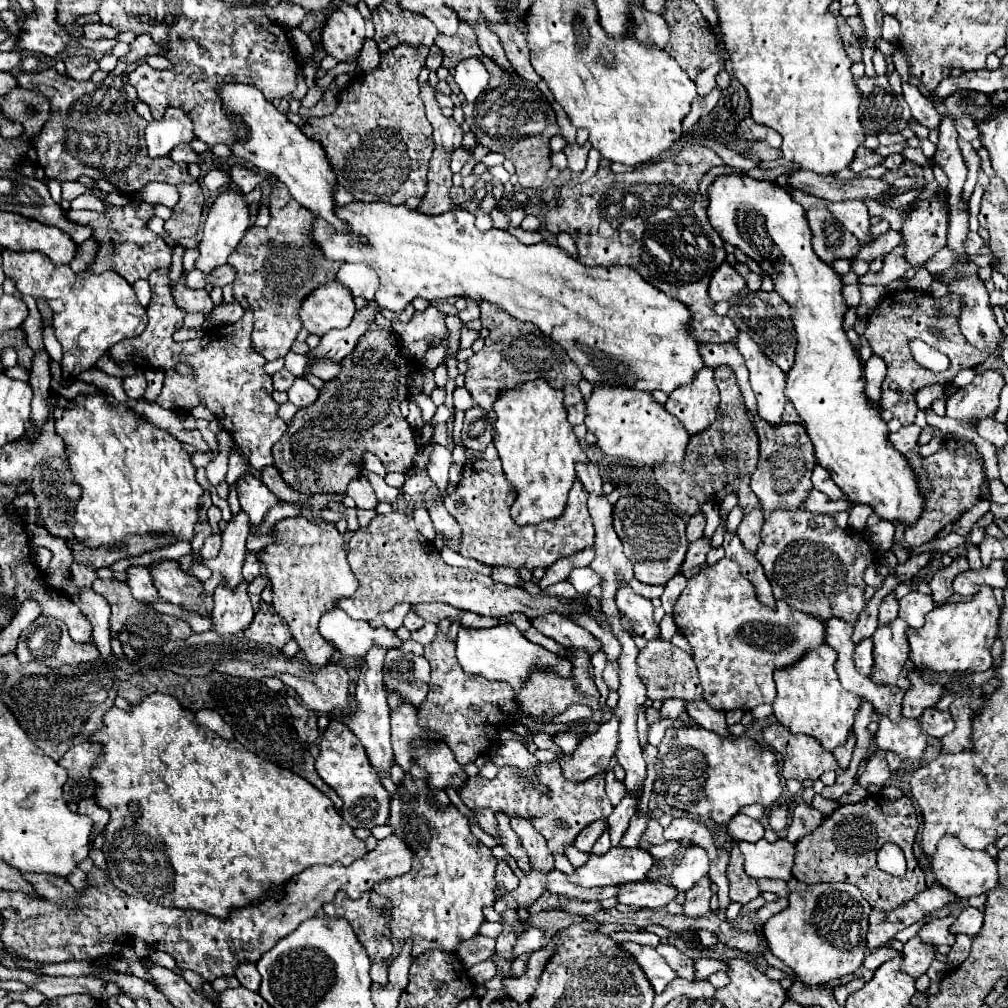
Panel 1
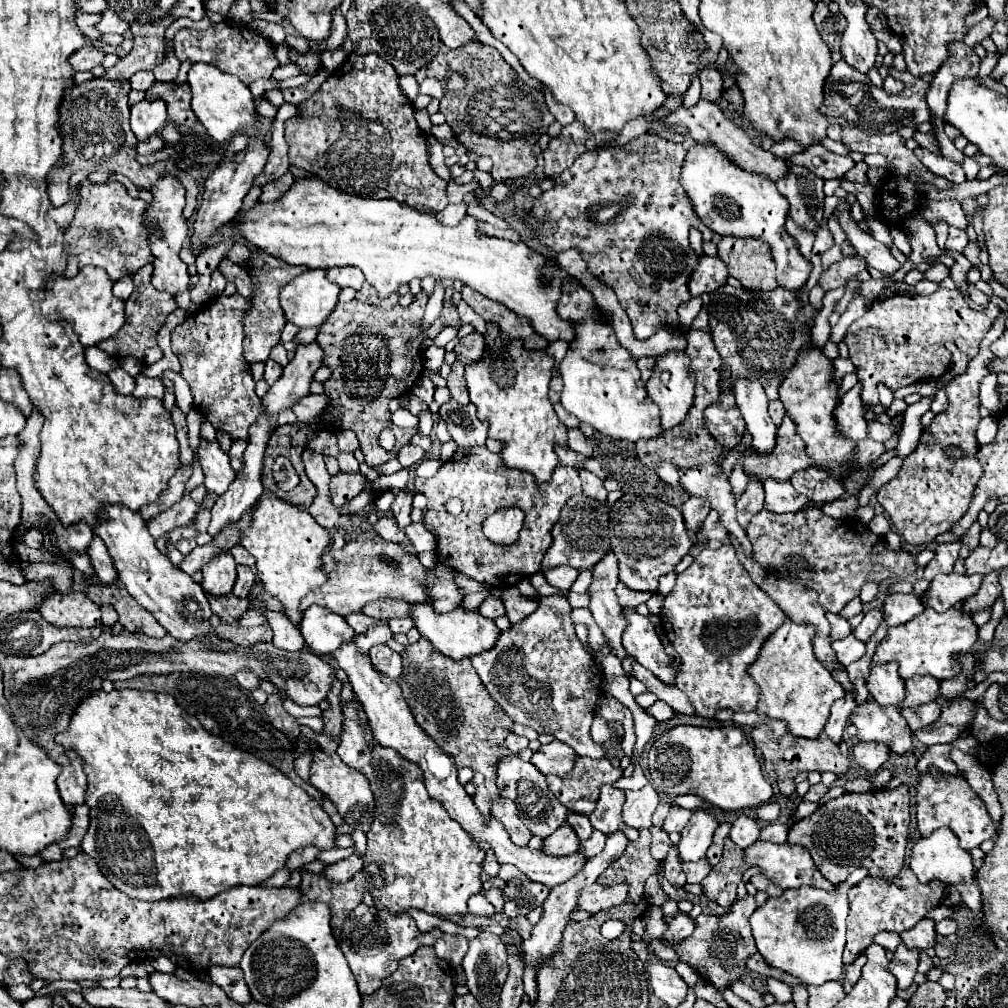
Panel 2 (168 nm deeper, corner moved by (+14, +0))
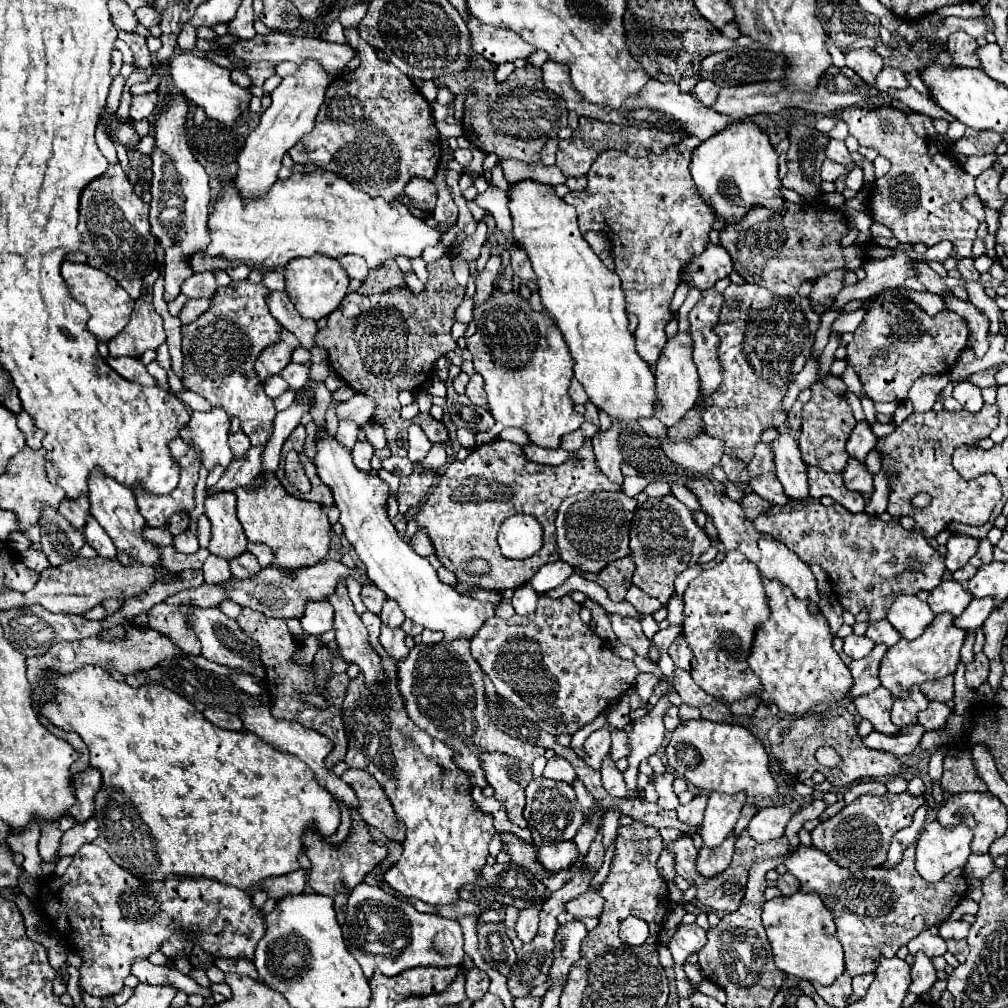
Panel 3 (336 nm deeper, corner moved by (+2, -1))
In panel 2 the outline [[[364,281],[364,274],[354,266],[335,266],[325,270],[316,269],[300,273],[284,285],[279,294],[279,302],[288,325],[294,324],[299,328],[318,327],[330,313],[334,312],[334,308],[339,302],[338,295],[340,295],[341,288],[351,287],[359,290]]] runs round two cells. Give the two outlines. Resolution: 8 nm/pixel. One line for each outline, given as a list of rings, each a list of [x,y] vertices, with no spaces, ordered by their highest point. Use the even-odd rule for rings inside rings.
[[[335,266],[325,270],[330,281],[334,281],[334,284],[340,285],[340,288],[351,287],[355,290],[359,290],[362,288],[362,284],[365,281],[362,271],[354,266]]]
[[[316,269],[300,273],[289,283],[283,286],[279,294],[279,302],[282,306],[285,319],[288,325],[294,324],[299,328],[318,327],[325,321],[330,313],[334,312],[336,304],[339,302],[341,292],[340,285],[334,284],[327,277],[326,270]]]

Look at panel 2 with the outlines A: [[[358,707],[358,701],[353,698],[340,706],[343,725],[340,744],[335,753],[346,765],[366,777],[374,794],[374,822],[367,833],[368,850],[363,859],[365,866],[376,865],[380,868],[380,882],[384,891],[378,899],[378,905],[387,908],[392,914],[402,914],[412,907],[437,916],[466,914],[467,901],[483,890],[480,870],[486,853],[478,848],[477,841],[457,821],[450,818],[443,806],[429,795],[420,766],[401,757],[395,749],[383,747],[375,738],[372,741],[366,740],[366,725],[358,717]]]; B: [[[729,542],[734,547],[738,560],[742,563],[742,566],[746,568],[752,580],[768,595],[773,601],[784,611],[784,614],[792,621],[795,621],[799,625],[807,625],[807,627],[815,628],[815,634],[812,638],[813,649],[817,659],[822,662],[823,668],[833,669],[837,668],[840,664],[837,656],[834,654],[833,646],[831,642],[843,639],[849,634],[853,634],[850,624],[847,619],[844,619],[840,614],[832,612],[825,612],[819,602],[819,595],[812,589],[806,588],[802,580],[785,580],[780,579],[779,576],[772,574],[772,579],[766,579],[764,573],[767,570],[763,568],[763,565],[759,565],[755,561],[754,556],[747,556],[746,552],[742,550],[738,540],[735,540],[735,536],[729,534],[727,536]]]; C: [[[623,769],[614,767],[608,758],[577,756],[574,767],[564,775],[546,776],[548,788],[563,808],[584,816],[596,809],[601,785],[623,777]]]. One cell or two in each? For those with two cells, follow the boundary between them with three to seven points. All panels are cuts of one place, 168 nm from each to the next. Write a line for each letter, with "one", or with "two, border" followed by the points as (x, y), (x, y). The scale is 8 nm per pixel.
A: one
B: two, border (825, 612), (825, 619), (830, 626), (830, 642)
C: one

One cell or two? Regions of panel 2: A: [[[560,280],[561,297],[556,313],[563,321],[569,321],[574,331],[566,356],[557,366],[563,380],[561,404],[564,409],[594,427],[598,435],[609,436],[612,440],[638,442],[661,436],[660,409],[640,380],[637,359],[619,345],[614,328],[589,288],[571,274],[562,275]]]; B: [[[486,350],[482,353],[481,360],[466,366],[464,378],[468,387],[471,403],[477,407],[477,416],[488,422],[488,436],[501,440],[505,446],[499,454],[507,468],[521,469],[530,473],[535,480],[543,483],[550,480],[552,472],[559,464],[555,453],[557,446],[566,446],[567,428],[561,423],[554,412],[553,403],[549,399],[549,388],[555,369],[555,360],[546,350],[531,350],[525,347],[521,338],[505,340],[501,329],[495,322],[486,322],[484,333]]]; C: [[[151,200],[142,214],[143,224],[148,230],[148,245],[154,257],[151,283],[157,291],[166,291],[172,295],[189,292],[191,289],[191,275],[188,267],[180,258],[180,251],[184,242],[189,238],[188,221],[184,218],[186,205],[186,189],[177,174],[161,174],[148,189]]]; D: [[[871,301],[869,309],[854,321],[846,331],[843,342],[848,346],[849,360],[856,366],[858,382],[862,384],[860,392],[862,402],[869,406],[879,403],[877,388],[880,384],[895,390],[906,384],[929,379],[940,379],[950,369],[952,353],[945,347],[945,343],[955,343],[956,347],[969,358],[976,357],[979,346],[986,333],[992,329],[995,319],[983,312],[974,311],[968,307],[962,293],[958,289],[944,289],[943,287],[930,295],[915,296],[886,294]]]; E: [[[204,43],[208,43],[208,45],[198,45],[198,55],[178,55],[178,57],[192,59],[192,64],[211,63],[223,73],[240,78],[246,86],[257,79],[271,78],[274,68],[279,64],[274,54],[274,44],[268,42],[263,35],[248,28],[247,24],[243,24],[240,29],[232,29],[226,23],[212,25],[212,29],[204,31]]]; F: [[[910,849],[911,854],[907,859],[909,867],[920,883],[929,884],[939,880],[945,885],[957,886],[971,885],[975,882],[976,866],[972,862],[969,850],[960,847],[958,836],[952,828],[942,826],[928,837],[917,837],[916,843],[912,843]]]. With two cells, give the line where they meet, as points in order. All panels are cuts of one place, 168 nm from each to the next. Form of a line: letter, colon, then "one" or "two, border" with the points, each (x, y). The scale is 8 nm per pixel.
A: one
B: one
C: one
D: one
E: one
F: one

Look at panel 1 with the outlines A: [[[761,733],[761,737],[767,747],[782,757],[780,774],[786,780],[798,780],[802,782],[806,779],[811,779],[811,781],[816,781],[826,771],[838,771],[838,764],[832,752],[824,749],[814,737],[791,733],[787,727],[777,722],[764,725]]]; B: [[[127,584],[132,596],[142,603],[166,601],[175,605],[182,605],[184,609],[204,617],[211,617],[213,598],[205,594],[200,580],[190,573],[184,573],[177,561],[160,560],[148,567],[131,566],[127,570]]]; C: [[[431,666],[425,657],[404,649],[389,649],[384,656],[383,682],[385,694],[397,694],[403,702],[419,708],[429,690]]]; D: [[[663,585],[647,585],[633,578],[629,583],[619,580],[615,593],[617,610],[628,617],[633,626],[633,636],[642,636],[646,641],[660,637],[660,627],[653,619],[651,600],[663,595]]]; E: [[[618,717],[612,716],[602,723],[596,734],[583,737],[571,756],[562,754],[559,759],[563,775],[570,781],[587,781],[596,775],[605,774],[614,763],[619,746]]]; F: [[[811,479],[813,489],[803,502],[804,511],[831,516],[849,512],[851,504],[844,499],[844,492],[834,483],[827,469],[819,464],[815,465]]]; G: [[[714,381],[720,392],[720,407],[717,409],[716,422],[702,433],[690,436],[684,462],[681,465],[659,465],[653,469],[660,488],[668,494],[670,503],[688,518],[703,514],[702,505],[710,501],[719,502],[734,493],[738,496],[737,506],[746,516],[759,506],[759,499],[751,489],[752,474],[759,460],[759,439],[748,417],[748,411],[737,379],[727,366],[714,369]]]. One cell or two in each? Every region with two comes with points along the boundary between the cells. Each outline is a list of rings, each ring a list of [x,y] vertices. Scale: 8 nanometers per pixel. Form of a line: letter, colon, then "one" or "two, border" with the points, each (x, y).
A: one
B: two, border (146, 568), (152, 577), (152, 584), (156, 592), (165, 600)
C: one
D: two, border (629, 583), (629, 586), (637, 594), (645, 596), (650, 600)
E: one
F: two, border (813, 488), (815, 487), (831, 499), (843, 498)
G: one

